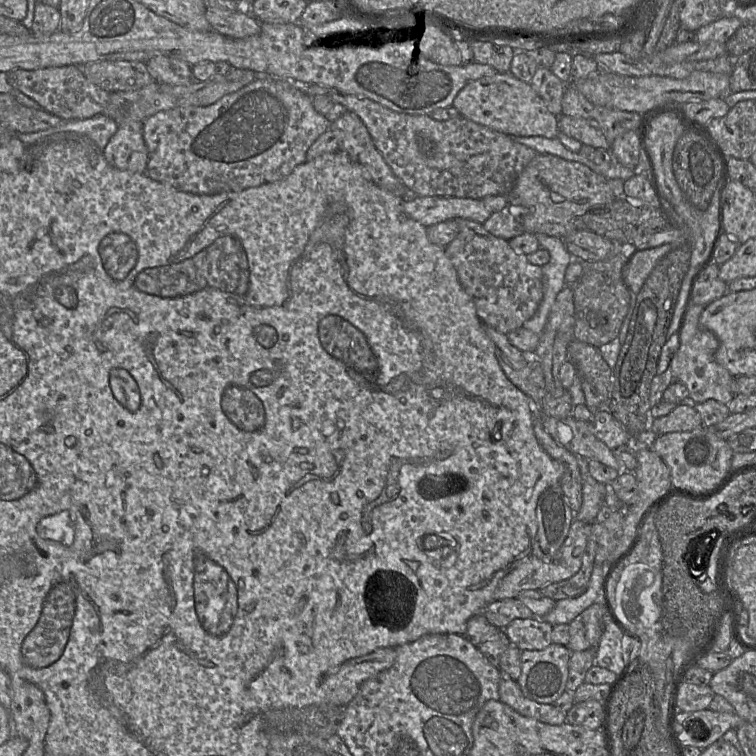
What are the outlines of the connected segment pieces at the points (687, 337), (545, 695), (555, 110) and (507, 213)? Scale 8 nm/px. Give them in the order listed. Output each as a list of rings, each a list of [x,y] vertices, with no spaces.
[[[690,303],[679,330],[680,345],[673,355],[670,368],[675,380],[682,382],[689,391],[689,402],[700,404],[709,399],[728,404],[733,398],[732,381],[735,377],[718,364],[714,354],[719,347],[717,337],[700,325],[700,316],[705,306]]]
[[[554,643],[543,650],[523,650],[521,674],[516,681],[524,696],[553,704],[566,690],[571,653],[567,646]]]
[[[539,66],[530,85],[551,113],[558,117],[562,115],[562,98],[567,84],[562,82],[550,68]]]
[[[508,203],[502,210],[491,213],[483,226],[492,235],[510,241],[526,232],[522,225],[525,214],[526,208]]]

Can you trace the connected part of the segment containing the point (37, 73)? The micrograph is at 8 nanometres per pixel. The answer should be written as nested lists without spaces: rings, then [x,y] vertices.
[[[78,65],[15,69],[7,72],[7,80],[13,89],[36,101],[43,110],[66,120],[87,119],[100,114],[110,96],[110,92],[88,81]]]

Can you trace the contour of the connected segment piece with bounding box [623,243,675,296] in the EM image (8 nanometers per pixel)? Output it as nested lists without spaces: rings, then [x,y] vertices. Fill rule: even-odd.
[[[667,243],[630,252],[629,260],[623,270],[623,279],[628,289],[637,296],[656,264],[674,246],[674,243]]]

